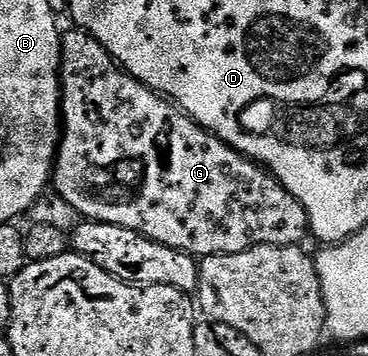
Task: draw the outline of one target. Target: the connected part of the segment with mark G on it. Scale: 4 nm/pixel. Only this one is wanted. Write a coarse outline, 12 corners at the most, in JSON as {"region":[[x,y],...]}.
{"region":[[64,33],[53,190],[193,254],[299,246],[266,169]]}

